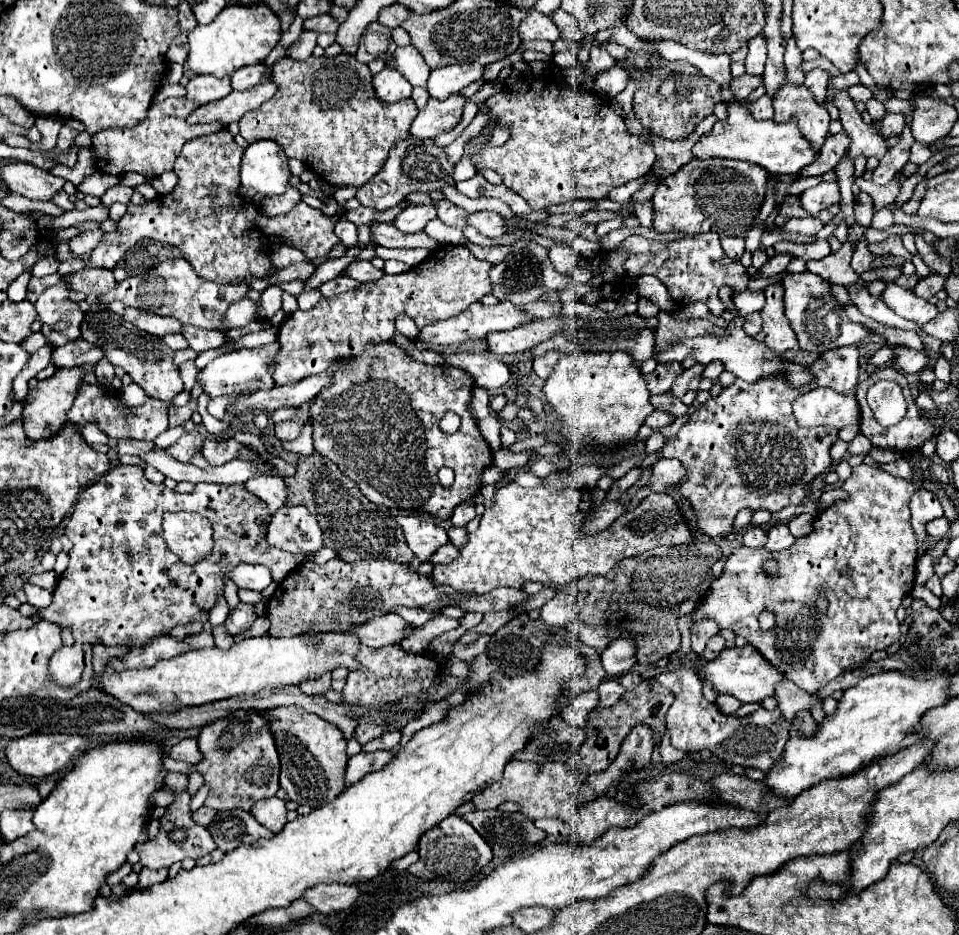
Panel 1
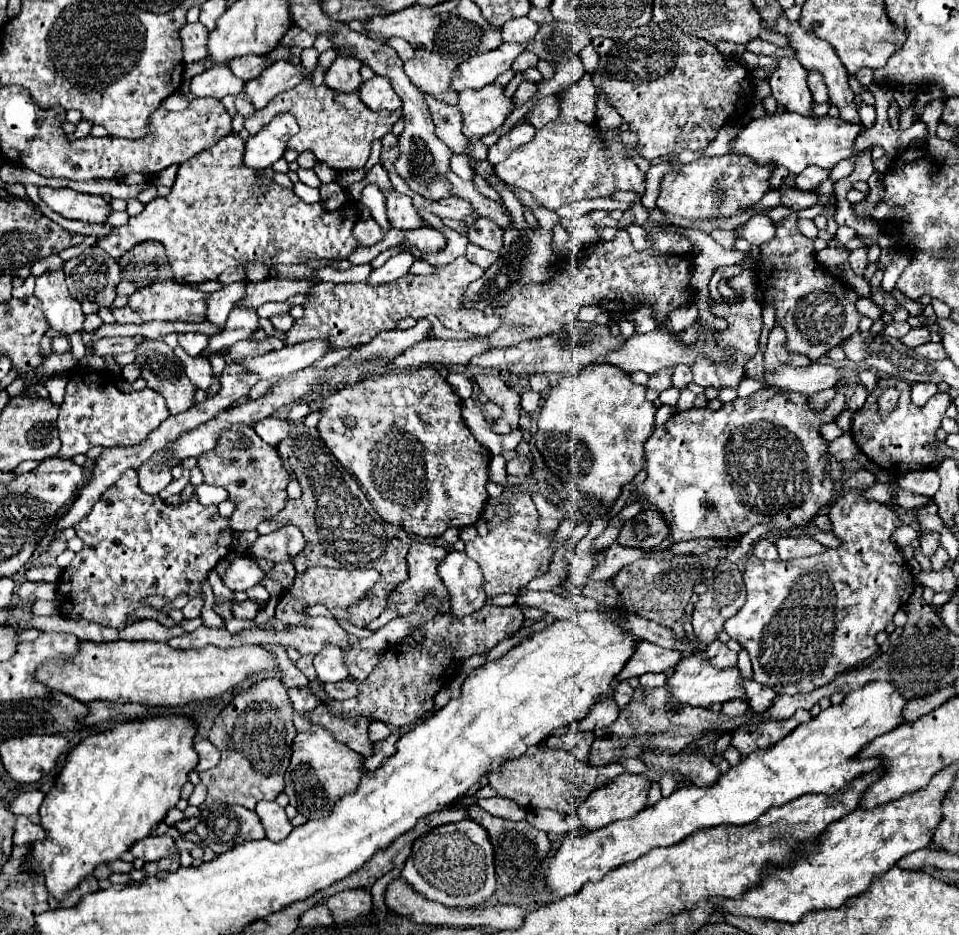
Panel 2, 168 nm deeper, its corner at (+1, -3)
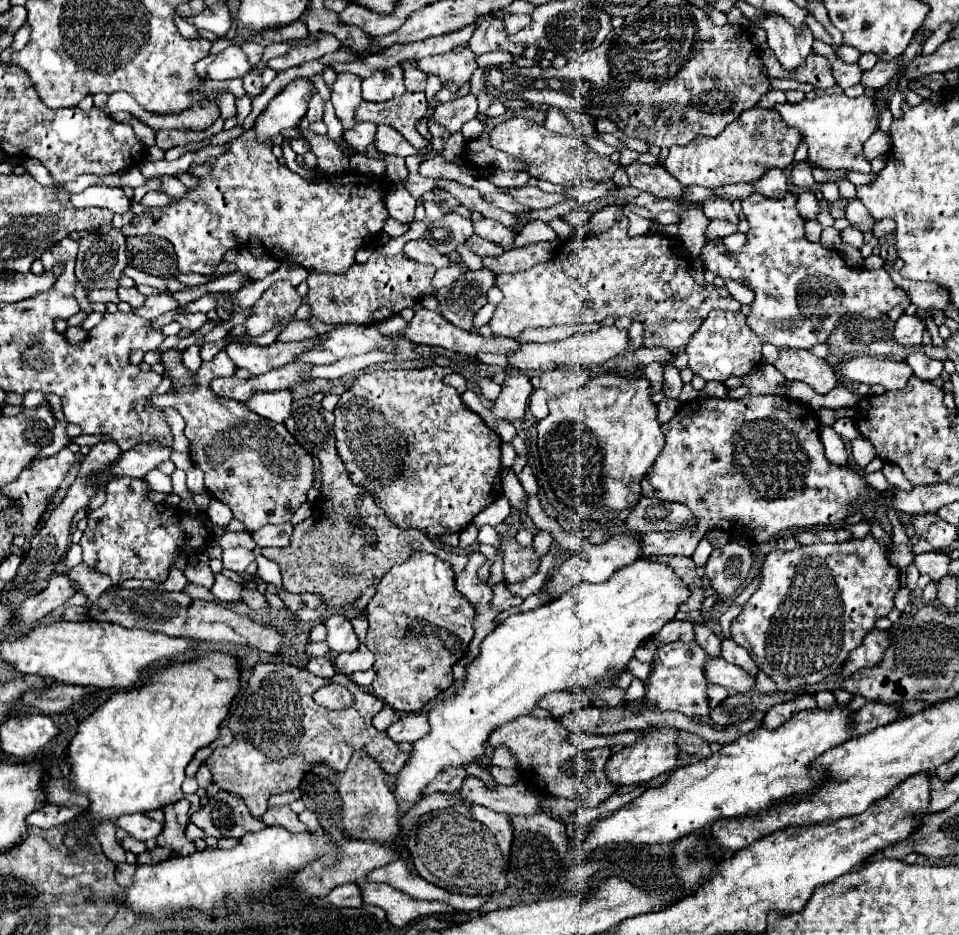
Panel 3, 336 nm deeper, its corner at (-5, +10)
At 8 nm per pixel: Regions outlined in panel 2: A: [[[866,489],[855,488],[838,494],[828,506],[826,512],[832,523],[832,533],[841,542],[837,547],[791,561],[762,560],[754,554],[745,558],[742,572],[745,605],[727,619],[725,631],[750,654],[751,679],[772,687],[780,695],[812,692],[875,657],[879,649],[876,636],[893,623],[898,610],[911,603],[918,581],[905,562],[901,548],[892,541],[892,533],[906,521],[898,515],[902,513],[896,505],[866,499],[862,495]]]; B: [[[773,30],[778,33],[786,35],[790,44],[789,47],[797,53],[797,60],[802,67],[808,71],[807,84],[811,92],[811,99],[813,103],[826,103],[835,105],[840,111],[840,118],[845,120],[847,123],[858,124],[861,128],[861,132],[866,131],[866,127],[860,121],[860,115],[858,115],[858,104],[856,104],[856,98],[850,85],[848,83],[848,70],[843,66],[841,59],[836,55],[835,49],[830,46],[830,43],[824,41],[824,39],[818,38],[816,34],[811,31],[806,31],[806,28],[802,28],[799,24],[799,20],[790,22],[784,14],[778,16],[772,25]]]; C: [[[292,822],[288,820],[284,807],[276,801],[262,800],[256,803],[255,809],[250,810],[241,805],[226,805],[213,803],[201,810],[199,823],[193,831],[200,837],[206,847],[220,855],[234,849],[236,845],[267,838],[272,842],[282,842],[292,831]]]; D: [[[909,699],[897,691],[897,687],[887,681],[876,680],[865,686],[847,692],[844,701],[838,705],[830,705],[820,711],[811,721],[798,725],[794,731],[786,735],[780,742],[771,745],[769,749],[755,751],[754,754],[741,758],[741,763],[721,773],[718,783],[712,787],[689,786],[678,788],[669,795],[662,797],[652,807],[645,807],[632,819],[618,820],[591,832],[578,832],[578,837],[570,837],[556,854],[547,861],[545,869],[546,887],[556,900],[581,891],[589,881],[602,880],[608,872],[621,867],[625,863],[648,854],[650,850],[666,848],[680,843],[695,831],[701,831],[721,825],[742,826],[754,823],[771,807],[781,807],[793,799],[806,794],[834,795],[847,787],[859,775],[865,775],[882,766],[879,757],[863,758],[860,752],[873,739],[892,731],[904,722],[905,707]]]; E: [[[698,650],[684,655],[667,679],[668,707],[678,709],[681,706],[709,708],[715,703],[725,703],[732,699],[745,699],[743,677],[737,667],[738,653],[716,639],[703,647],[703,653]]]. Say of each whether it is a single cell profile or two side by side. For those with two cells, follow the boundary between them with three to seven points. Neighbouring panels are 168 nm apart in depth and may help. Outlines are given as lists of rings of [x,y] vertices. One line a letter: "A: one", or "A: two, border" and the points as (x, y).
A: one
B: two, border (808, 72), (816, 71), (822, 77), (829, 101)
C: two, border (253, 809), (261, 822), (265, 837)
D: one
E: two, border (703, 652), (706, 659), (714, 666), (736, 665)

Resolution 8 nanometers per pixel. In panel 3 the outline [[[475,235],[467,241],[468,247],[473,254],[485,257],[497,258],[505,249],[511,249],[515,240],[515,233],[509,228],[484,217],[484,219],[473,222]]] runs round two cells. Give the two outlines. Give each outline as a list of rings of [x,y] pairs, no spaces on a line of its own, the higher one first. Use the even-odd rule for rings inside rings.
[[[484,217],[484,219],[473,222],[475,235],[479,235],[490,242],[494,242],[497,246],[503,246],[505,249],[511,249],[515,240],[515,233],[509,228]]]
[[[472,235],[467,243],[471,253],[481,256],[482,259],[485,257],[497,258],[505,251],[503,246],[497,246],[494,242],[490,242],[479,235]]]

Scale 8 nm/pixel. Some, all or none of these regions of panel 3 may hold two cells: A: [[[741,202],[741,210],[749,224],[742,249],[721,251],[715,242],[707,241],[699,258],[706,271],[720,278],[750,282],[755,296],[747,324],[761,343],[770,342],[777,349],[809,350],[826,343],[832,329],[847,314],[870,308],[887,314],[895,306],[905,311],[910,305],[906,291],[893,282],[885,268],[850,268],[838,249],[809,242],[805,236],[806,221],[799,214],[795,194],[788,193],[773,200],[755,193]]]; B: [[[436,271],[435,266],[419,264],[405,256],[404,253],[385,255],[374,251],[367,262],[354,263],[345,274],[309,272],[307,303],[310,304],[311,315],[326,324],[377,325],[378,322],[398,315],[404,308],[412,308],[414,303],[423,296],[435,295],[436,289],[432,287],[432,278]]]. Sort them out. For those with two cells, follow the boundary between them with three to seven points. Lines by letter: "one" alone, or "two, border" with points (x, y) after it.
A: one
B: one

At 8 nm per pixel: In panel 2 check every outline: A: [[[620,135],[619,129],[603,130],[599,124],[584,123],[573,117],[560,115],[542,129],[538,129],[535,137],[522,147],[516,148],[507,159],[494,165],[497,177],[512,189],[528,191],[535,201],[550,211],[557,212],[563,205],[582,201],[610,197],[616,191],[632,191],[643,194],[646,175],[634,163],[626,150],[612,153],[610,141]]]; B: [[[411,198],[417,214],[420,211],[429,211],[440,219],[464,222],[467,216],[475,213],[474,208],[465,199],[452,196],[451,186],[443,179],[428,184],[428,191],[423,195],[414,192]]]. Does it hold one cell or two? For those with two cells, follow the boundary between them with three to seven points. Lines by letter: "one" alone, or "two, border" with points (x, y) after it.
A: one
B: two, border (422, 196), (430, 200), (451, 196)

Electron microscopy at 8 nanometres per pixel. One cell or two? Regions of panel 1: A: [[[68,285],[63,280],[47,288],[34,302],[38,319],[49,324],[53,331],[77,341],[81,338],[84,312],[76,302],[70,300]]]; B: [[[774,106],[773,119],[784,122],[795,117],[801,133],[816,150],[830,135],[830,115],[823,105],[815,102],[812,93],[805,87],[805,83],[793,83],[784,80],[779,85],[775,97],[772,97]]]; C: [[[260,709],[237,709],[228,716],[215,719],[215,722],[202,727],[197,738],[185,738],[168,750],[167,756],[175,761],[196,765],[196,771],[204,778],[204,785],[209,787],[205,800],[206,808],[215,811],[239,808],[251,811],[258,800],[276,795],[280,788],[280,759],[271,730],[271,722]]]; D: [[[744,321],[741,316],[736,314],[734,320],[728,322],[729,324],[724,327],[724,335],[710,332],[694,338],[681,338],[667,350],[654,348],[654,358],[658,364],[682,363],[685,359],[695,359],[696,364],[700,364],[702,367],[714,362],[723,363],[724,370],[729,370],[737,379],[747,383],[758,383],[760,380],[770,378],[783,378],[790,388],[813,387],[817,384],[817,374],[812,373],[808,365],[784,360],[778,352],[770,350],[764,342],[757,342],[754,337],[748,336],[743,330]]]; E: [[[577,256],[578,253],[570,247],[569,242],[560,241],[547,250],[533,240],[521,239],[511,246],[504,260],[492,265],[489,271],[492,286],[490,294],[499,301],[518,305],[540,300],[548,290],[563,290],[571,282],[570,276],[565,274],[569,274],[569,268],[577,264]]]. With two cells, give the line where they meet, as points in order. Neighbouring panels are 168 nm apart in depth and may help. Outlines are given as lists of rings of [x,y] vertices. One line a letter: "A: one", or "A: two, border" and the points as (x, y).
A: one
B: one
C: two, border (197, 738), (198, 749), (203, 757), (196, 765)
D: one
E: two, border (548, 250), (547, 255), (553, 267), (564, 274)

